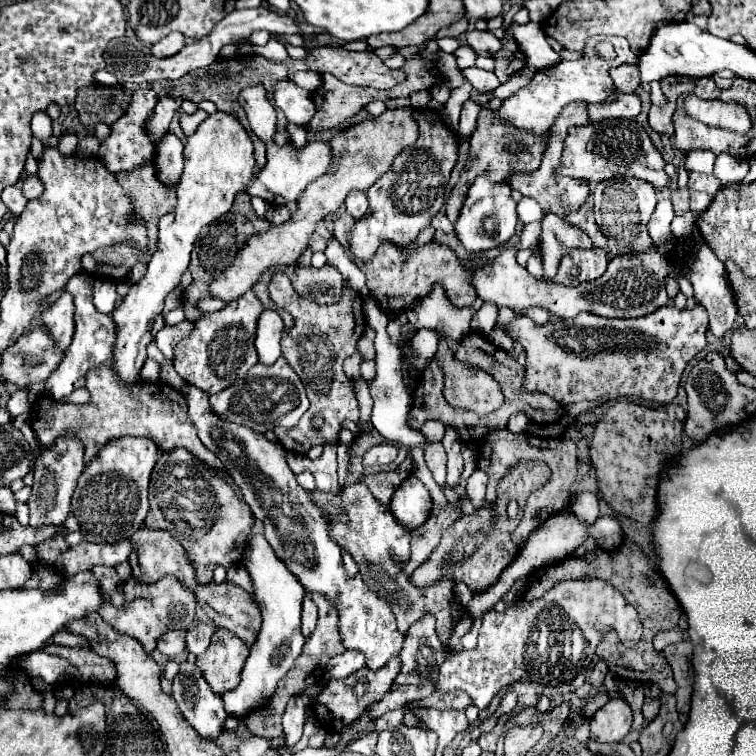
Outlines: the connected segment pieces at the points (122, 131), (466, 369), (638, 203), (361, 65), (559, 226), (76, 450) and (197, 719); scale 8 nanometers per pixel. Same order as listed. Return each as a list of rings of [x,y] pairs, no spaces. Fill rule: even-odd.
[[[138,89],[132,95],[132,103],[128,107],[128,111],[124,113],[124,117],[120,117],[118,121],[114,121],[110,125],[110,135],[102,141],[100,145],[100,153],[98,157],[102,159],[104,167],[110,173],[118,173],[118,171],[132,171],[134,167],[140,167],[140,163],[152,163],[154,159],[154,141],[148,137],[146,133],[146,121],[152,115],[152,109],[158,103],[158,95],[152,89]]]
[[[444,337],[440,339],[434,361],[442,363],[442,369],[446,373],[448,405],[462,407],[462,409],[474,411],[478,415],[488,415],[504,403],[500,385],[486,371],[456,363]]]
[[[626,177],[626,179],[610,179],[602,181],[594,189],[594,213],[596,223],[608,239],[610,255],[628,255],[646,251],[652,247],[652,239],[648,235],[646,223],[656,207],[656,191],[650,183]]]
[[[316,47],[306,58],[306,64],[312,71],[332,73],[342,83],[356,87],[374,87],[374,89],[390,89],[406,79],[406,73],[400,69],[388,69],[382,59],[378,59],[372,51],[348,51],[342,47]]]
[[[548,213],[542,221],[542,235],[540,235],[540,255],[544,263],[544,277],[548,281],[554,279],[562,255],[566,255],[576,247],[594,247],[594,245],[592,239],[582,229]]]
[[[68,435],[68,437],[58,437],[58,441],[50,447],[44,449],[36,461],[34,467],[34,485],[32,485],[32,495],[28,499],[30,507],[30,525],[40,527],[40,525],[54,525],[62,527],[68,513],[70,513],[70,497],[76,489],[76,481],[84,471],[84,445]]]
[[[180,663],[180,673],[172,683],[172,697],[176,699],[184,719],[200,737],[214,741],[224,733],[224,721],[228,717],[224,703],[216,693],[212,693],[202,671],[198,671],[194,663]]]

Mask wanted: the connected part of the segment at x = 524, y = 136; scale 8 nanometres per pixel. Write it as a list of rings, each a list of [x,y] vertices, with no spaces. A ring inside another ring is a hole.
[[[482,107],[480,117],[478,117],[478,127],[476,127],[474,135],[470,137],[470,161],[464,167],[464,171],[460,173],[460,179],[454,185],[454,189],[452,189],[450,197],[448,197],[448,203],[446,203],[446,217],[450,219],[450,223],[454,223],[458,219],[458,213],[460,213],[462,203],[466,199],[466,193],[468,193],[470,185],[474,183],[474,179],[478,175],[488,175],[488,179],[492,179],[494,183],[502,183],[512,173],[530,173],[540,165],[544,151],[546,151],[546,139],[538,139],[538,135],[534,135],[534,133],[510,127],[508,123],[502,123],[498,119],[496,111],[490,111],[490,109]],[[512,141],[518,141],[518,143],[522,143],[526,147],[522,151],[522,155],[512,155],[512,153],[506,151],[506,145],[512,143]]]

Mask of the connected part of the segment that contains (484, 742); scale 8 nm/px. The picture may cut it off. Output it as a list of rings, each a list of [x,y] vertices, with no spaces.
[[[498,723],[492,733],[482,735],[482,737],[478,739],[478,745],[480,745],[484,751],[492,751],[492,753],[494,753],[494,751],[496,751],[496,741],[498,741],[498,737],[500,737],[500,731],[502,731],[502,723]]]

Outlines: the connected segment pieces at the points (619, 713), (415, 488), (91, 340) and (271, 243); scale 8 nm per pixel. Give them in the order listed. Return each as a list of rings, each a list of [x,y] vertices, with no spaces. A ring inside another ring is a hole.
[[[610,699],[590,719],[590,739],[598,743],[618,743],[632,725],[632,709],[624,699]]]
[[[408,477],[396,489],[390,501],[390,511],[394,519],[402,523],[402,527],[410,527],[410,531],[414,527],[420,527],[432,511],[432,499],[428,489],[416,477]]]
[[[78,273],[65,286],[65,290],[74,297],[76,329],[74,329],[74,337],[72,337],[72,343],[70,343],[64,359],[60,361],[58,369],[46,381],[46,393],[54,399],[68,397],[76,387],[84,387],[86,371],[92,369],[92,367],[98,367],[98,365],[106,365],[112,359],[110,355],[112,355],[114,337],[116,337],[114,335],[114,321],[112,321],[110,315],[104,315],[104,313],[96,311],[96,307],[92,303],[92,285],[94,285],[94,281],[92,281],[90,275]]]
[[[410,107],[386,111],[378,119],[366,119],[358,125],[352,125],[346,131],[336,133],[334,139],[330,141],[332,155],[334,155],[334,163],[330,165],[330,171],[326,171],[326,175],[322,175],[320,179],[310,183],[306,191],[302,191],[302,195],[298,197],[298,209],[292,213],[292,217],[286,223],[270,227],[268,231],[252,235],[248,239],[246,247],[236,255],[234,263],[230,263],[230,267],[226,267],[226,271],[222,271],[210,283],[210,295],[222,299],[224,303],[230,303],[238,299],[242,293],[246,293],[248,289],[252,289],[252,285],[268,267],[294,265],[298,257],[306,251],[310,235],[314,233],[318,221],[324,219],[324,215],[338,211],[352,189],[366,191],[368,187],[372,187],[378,181],[378,177],[382,177],[390,169],[394,157],[400,155],[400,151],[404,151],[406,145],[410,147],[414,143],[418,135],[418,125],[412,113],[414,109]]]

